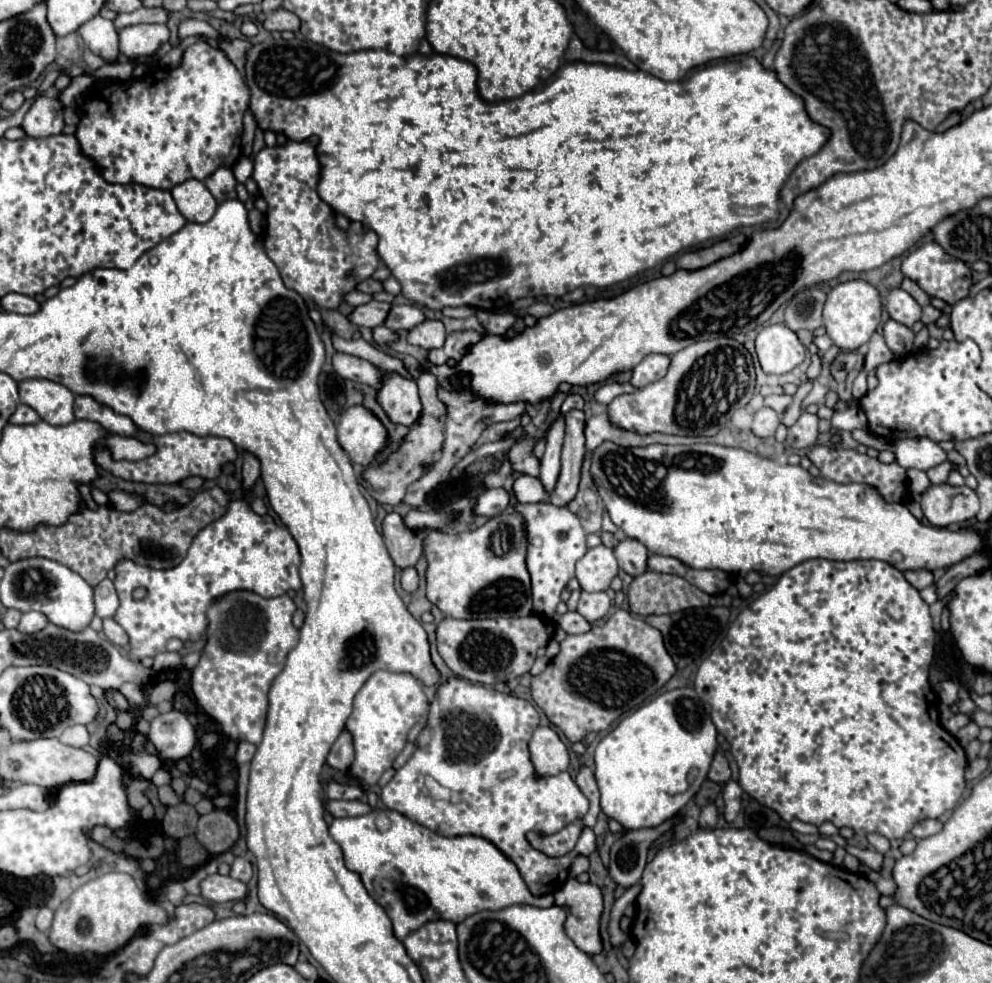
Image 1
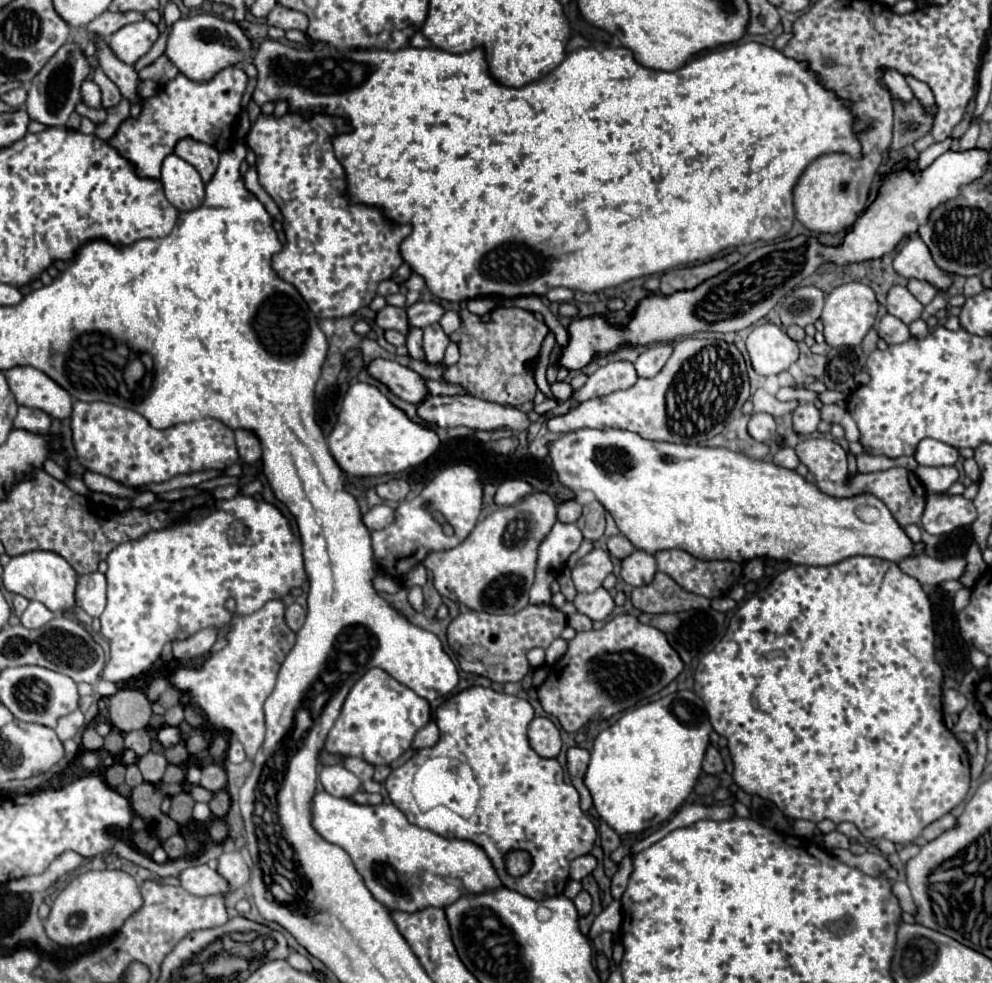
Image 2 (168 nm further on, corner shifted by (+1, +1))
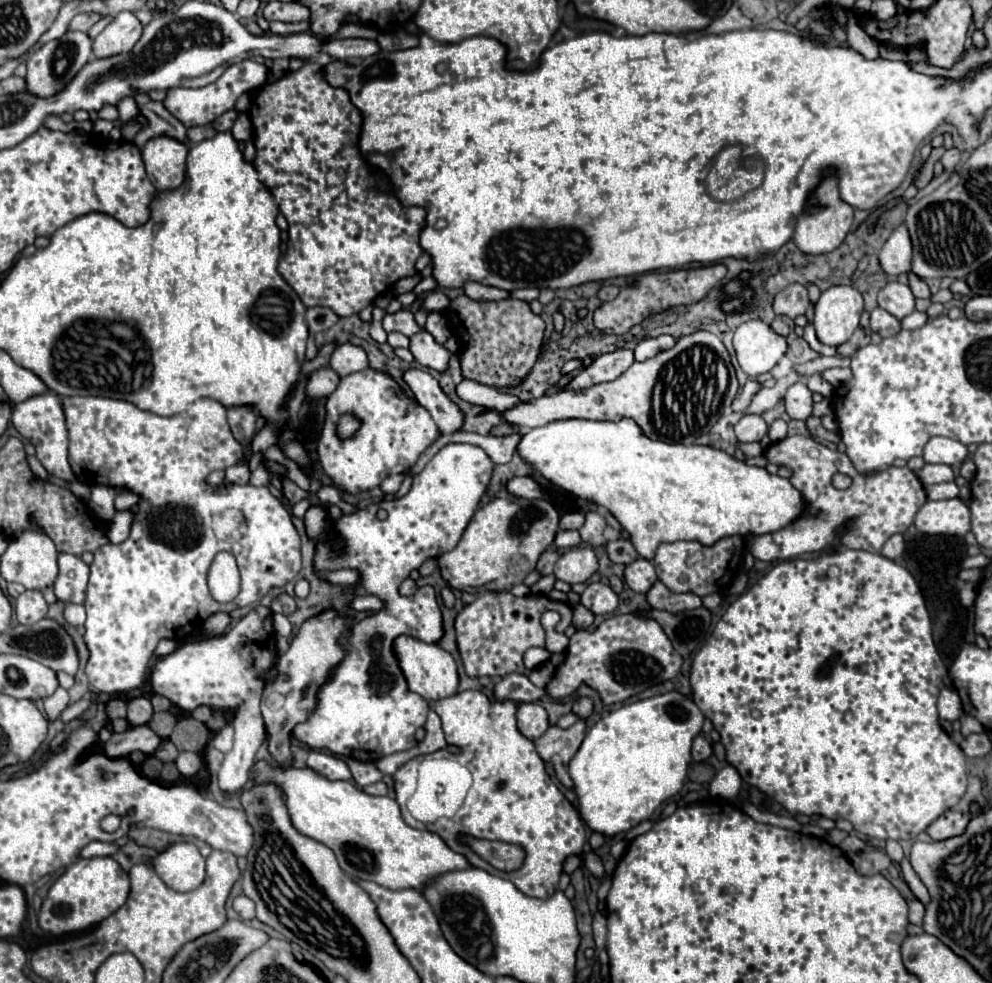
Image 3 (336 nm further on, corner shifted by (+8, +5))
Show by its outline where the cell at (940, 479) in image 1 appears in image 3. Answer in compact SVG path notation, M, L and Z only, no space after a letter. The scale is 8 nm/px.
M926 463L916 475L922 481L922 485L934 485L934 483L954 481L954 471L952 471L950 465L928 465Z

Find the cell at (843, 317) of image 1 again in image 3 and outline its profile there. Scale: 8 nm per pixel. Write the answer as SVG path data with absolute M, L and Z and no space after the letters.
M838 285L822 291L812 319L818 341L834 347L846 343L856 331L862 311L864 301L858 289Z

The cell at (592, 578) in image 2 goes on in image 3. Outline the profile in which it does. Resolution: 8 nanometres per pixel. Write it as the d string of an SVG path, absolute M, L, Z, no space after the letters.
M574 547L560 555L560 559L554 565L554 577L574 585L586 581L592 573L598 569L598 559L594 555L592 547Z

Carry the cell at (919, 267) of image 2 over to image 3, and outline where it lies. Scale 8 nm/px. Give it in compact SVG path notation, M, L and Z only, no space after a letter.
M898 225L894 233L888 237L884 247L878 253L880 265L888 275L908 273L912 265L912 249L910 249L910 235L906 225Z

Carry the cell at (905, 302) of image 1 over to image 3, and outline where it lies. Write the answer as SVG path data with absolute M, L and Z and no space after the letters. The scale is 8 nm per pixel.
M888 283L878 293L878 305L892 313L896 319L904 319L914 311L914 295L904 283Z

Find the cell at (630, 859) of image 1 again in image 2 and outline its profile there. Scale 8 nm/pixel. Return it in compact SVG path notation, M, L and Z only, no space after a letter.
M625 855L621 859L621 863L619 863L617 873L613 875L613 881L611 881L611 895L613 895L613 899L621 899L623 891L627 889L631 871L633 871L633 857L631 855Z

